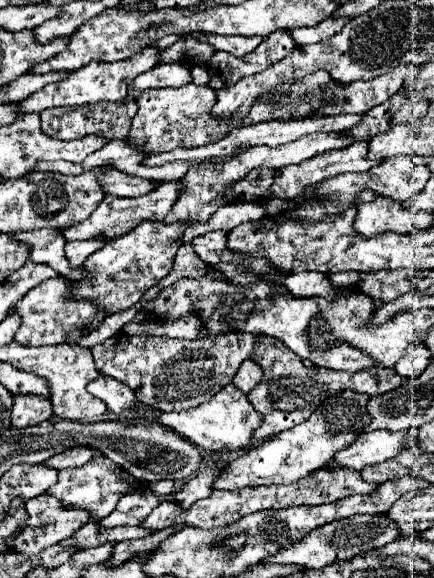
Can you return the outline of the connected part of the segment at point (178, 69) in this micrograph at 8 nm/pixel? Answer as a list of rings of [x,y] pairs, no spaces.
[[[158,64],[150,72],[136,76],[128,96],[136,98],[146,88],[180,88],[192,82],[192,68],[186,64]]]

